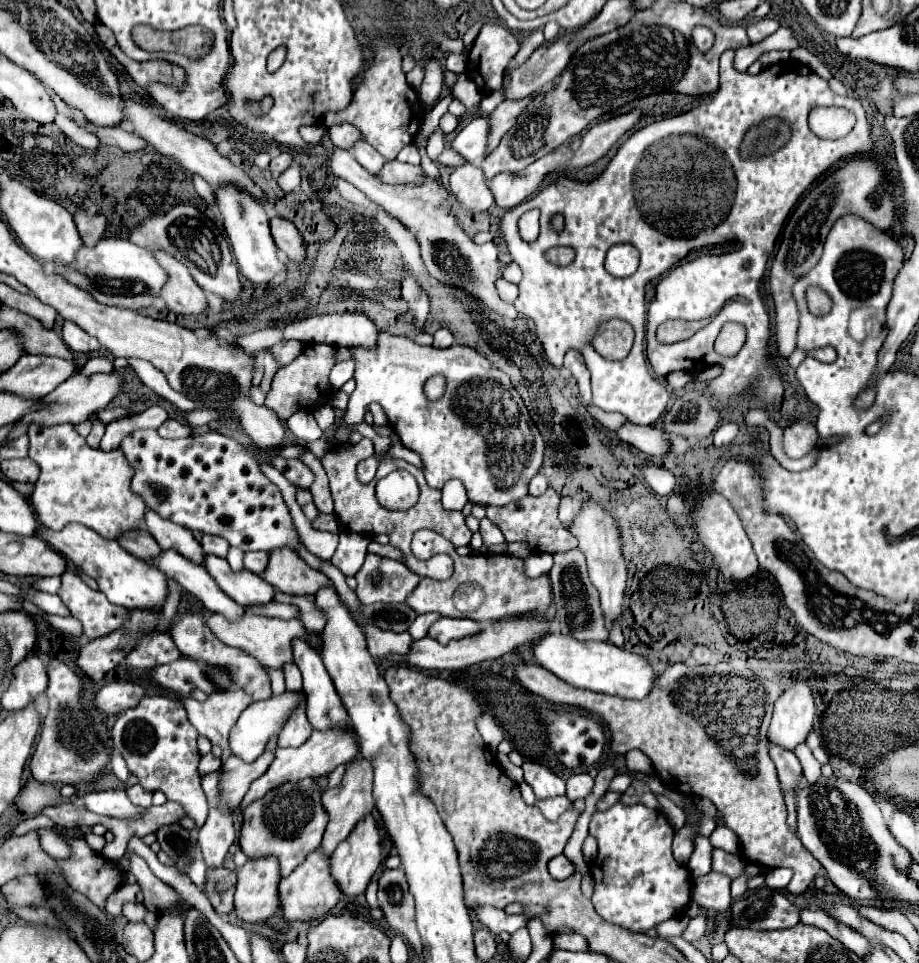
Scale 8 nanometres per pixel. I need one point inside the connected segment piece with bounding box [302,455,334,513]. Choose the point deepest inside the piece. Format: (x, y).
(320, 490)

